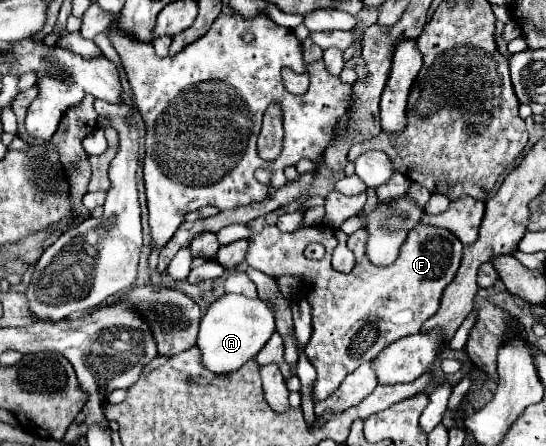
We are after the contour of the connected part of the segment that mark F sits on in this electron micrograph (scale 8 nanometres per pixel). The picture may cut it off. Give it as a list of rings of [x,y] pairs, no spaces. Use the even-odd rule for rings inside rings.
[[[319,224],[301,228],[289,234],[279,232],[277,226],[265,226],[249,242],[245,262],[267,276],[291,276],[301,284],[310,286],[307,300],[311,304],[313,334],[305,346],[305,356],[317,370],[313,382],[313,402],[329,398],[359,364],[371,362],[383,346],[417,334],[421,324],[435,314],[445,286],[455,276],[463,244],[449,230],[419,224],[409,230],[397,260],[391,266],[375,266],[365,254],[367,230],[357,230],[349,236],[347,248],[355,254],[355,268],[349,274],[337,272],[331,266],[331,252],[335,248],[333,228]],[[319,242],[327,254],[323,260],[307,260],[303,250],[307,244]]]

